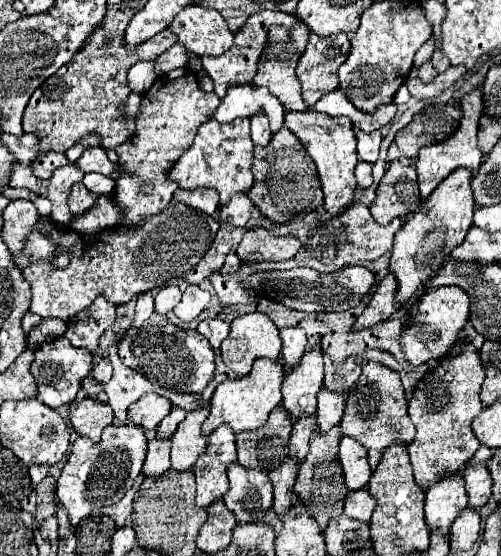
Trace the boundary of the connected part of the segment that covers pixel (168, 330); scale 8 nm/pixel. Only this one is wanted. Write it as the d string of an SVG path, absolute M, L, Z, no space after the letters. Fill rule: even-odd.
M153 313L153 317L149 317L149 321L141 329L131 327L125 333L125 337L119 343L119 357L127 367L135 369L137 373L145 375L149 381L153 381L165 389L199 395L215 375L213 349L219 351L219 345L227 335L229 335L229 323L225 323L221 319L203 319L199 323L197 331L191 331L191 329L181 331L167 317L157 317ZM157 333L159 333L159 341L157 341ZM191 369L199 369L199 371L191 371Z

